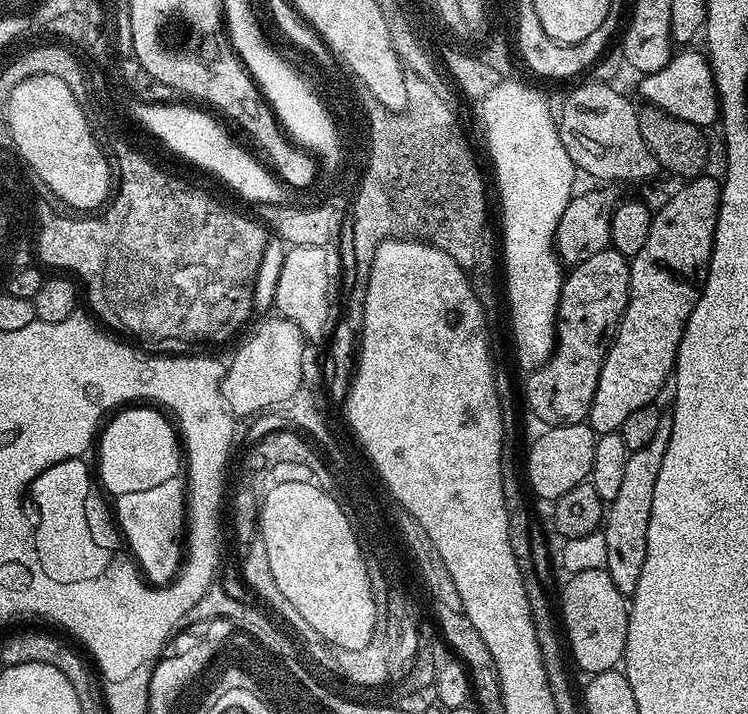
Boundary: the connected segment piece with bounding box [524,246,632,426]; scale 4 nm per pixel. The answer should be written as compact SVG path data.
M610 246L606 250L598 250L598 254L586 258L586 262L575 265L569 271L572 273L563 277L556 307L556 348L542 367L533 368L527 373L528 381L524 384L524 400L528 403L529 410L541 420L541 425L570 426L587 421L590 406L594 402L594 390L598 390L598 378L606 362L606 354L628 305L631 269L629 257Z

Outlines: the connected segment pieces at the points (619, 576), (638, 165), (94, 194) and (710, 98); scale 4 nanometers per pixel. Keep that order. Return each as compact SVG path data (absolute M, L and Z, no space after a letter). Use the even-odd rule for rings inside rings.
M661 415L658 431L655 432L650 446L642 446L642 450L629 452L618 498L610 501L602 525L606 538L606 567L610 578L614 578L614 586L618 586L625 598L631 598L634 594L638 586L638 574L642 574L642 562L646 562L646 530L650 530L650 505L654 502L654 485L662 470L662 458L666 458L671 429L671 415Z
M587 82L588 84L580 84L568 97L564 100L564 105L558 108L558 127L563 133L562 135L562 146L566 146L566 154L570 154L572 163L576 165L577 169L581 173L584 172L588 176L593 176L596 182L612 182L608 180L648 180L655 172L661 171L660 164L654 158L654 154L650 150L650 146L646 146L646 138L642 138L642 130L638 130L638 108L637 105L632 105L618 89L612 88L611 83L608 82Z
M31 76L18 82L14 94L10 94L8 135L16 143L15 151L42 178L57 201L72 208L96 210L109 199L114 176L108 173L109 157L92 137L88 122L81 101L62 78Z
M680 50L671 60L662 66L662 70L654 70L641 75L640 96L645 105L666 110L666 114L674 114L674 118L682 118L682 122L690 122L694 126L708 130L720 118L720 96L716 93L716 79L712 73L712 65L705 53Z

